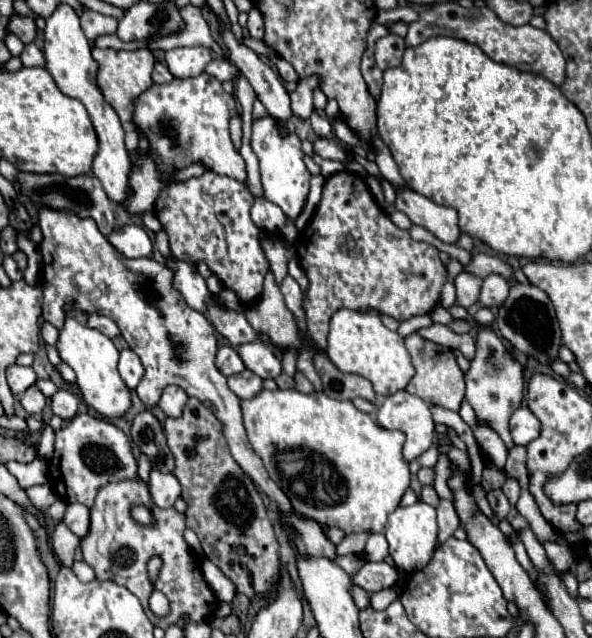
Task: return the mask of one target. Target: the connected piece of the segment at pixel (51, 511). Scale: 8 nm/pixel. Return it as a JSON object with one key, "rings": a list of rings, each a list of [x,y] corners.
{"rings":[[[57,500],[55,504],[51,504],[47,510],[43,510],[43,514],[45,516],[49,516],[53,522],[61,522],[63,520],[63,516],[65,516],[65,502],[63,500]]]}

